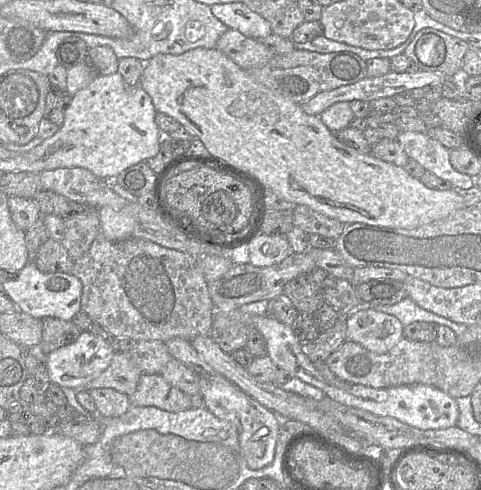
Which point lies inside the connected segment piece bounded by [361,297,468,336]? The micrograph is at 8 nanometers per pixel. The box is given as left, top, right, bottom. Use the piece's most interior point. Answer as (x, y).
(407, 311)

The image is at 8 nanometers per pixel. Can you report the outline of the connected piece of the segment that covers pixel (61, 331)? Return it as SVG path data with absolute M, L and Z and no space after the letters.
M48 317L42 319L43 336L40 350L49 355L52 351L76 341L82 331L70 320Z

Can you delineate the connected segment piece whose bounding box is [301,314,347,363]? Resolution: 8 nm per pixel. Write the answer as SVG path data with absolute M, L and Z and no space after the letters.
M340 315L335 325L319 334L311 341L301 343L301 351L311 362L325 362L345 341L347 331L347 315Z

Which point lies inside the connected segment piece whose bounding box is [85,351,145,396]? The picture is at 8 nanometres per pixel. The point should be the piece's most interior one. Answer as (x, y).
(122, 374)

